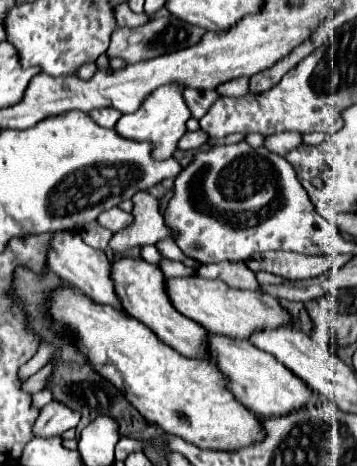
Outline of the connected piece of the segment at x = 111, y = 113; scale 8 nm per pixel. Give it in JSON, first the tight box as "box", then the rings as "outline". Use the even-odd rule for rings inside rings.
{"box":[90,108,122,128],"outline":[[[100,108],[100,110],[92,110],[90,116],[94,118],[96,124],[100,124],[100,126],[104,126],[104,128],[114,128],[116,122],[120,120],[122,112],[116,110],[116,108]]]}

